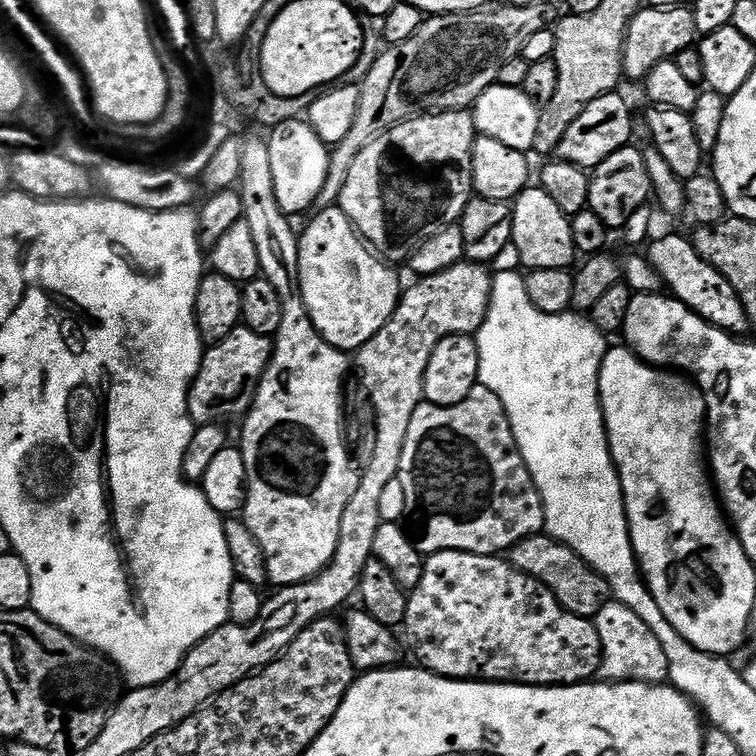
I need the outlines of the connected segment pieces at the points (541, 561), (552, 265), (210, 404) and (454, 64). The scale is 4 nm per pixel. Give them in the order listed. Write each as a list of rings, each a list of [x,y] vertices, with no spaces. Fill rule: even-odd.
[[[547,534],[532,536],[515,544],[510,549],[510,563],[513,568],[545,584],[567,612],[594,618],[602,610],[602,606],[610,602],[608,583],[574,550],[570,550],[565,544],[559,544]]]
[[[529,186],[516,197],[512,204],[512,243],[516,256],[528,270],[571,269],[577,263],[578,253],[574,246],[572,221],[554,203],[554,198],[538,186]]]
[[[241,326],[205,351],[188,392],[188,413],[193,425],[220,424],[235,416],[243,417],[252,409],[260,379],[272,358],[273,343],[273,337],[254,334],[249,328]]]
[[[538,2],[534,6],[522,6],[521,8],[514,8],[511,6],[501,6],[495,10],[489,10],[487,12],[467,12],[466,14],[454,14],[453,16],[429,16],[425,19],[424,24],[418,31],[410,38],[406,38],[406,42],[401,44],[393,44],[385,47],[384,53],[377,58],[372,64],[372,69],[364,76],[364,84],[359,85],[360,90],[360,102],[358,104],[358,114],[354,118],[354,126],[350,130],[350,134],[346,134],[346,138],[342,138],[342,142],[338,142],[331,149],[330,155],[332,161],[330,162],[330,170],[326,174],[326,186],[322,186],[322,194],[318,194],[316,204],[320,208],[333,207],[339,201],[342,194],[342,186],[346,186],[346,174],[350,174],[350,166],[354,163],[354,158],[358,158],[358,154],[362,154],[362,150],[370,142],[374,142],[382,134],[386,134],[394,126],[398,126],[402,122],[407,120],[413,120],[415,116],[427,116],[433,112],[459,112],[461,110],[468,110],[476,103],[476,99],[484,93],[484,91],[492,84],[497,83],[498,73],[501,72],[502,66],[506,66],[506,62],[510,62],[513,58],[521,55],[526,46],[526,42],[530,42],[530,38],[534,38],[534,34],[538,34],[542,30],[552,28],[557,23],[558,15],[551,8],[550,5],[544,4],[544,2]]]

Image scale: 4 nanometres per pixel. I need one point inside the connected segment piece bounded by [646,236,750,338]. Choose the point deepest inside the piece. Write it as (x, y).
(702, 288)

